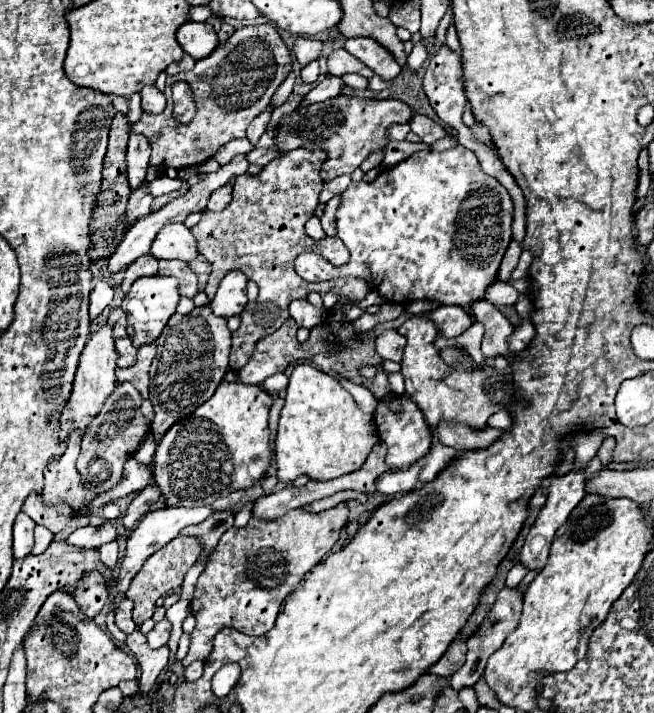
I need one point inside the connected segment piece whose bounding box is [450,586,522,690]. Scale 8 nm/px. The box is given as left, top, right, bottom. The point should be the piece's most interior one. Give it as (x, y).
(503, 617)

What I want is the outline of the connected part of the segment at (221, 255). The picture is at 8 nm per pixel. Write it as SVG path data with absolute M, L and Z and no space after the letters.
M294 150L286 152L280 158L274 158L258 176L242 174L234 182L232 200L220 212L202 212L202 220L192 228L192 234L198 242L198 252L206 256L212 264L212 272L206 282L206 296L212 300L214 292L226 270L240 270L254 280L260 288L258 300L250 302L248 308L240 314L242 324L232 334L230 348L230 368L242 368L258 338L278 330L282 322L288 320L288 304L296 298L308 298L310 292L318 292L320 296L328 292L336 292L338 296L346 296L352 302L360 302L370 292L370 286L358 278L330 280L330 282L306 282L294 270L294 260L302 252L330 254L330 246L338 238L322 238L310 240L304 232L306 220L314 214L318 206L318 196L322 192L320 166L326 160L326 152L322 150Z

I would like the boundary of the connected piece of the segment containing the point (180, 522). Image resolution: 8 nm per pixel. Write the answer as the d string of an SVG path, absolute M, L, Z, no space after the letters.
M166 506L166 508L160 508L160 510L152 510L148 512L140 524L134 528L134 532L130 534L128 538L128 546L126 546L126 556L122 560L122 568L120 568L120 574L118 574L118 588L120 592L126 592L128 586L130 586L130 580L134 578L134 574L142 568L144 560L154 554L158 548L162 548L164 544L168 544L172 538L176 538L180 534L180 530L184 526L190 526L190 524L200 524L202 520L206 520L208 516L212 516L214 510L212 508L206 508L206 506L200 506L200 508L176 508L176 506Z

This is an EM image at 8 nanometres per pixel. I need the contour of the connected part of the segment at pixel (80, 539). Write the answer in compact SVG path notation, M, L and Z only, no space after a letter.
M104 522L102 526L84 526L66 538L66 542L81 548L96 548L106 542L116 540L116 528L112 522Z

